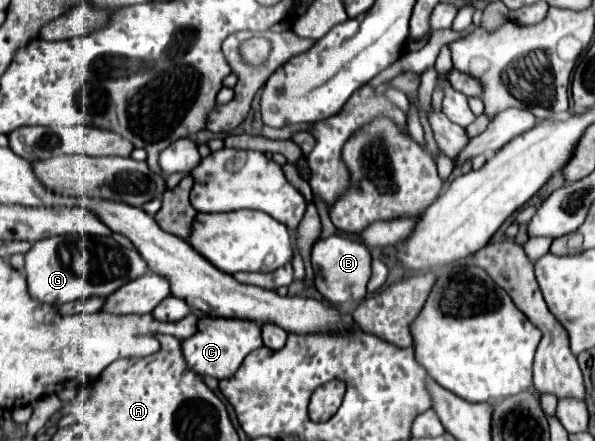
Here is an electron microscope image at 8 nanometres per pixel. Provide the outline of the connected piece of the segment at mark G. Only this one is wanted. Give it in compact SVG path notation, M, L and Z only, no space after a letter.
M78 234L52 236L34 242L24 258L28 294L48 304L64 304L88 296L110 296L110 292L116 292L120 286L146 272L142 256L134 248L116 246L112 236L94 236L94 240Z

